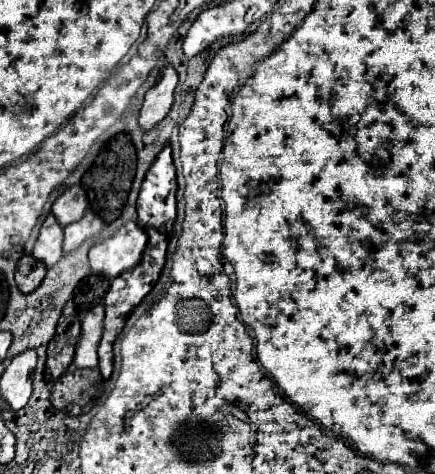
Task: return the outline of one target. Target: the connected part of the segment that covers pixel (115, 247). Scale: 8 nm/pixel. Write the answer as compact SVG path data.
M126 223L112 239L96 243L90 249L92 273L114 279L118 273L132 269L140 261L146 241L146 233L136 223Z

